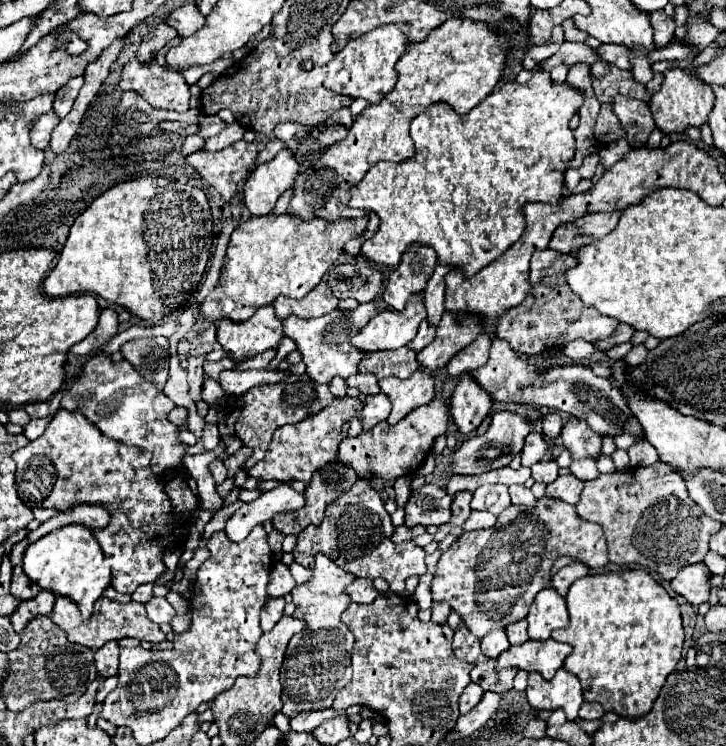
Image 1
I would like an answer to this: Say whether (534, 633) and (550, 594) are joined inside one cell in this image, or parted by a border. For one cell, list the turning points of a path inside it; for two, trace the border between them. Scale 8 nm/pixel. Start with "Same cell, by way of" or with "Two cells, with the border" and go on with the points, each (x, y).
Same cell, by way of (542, 613)

